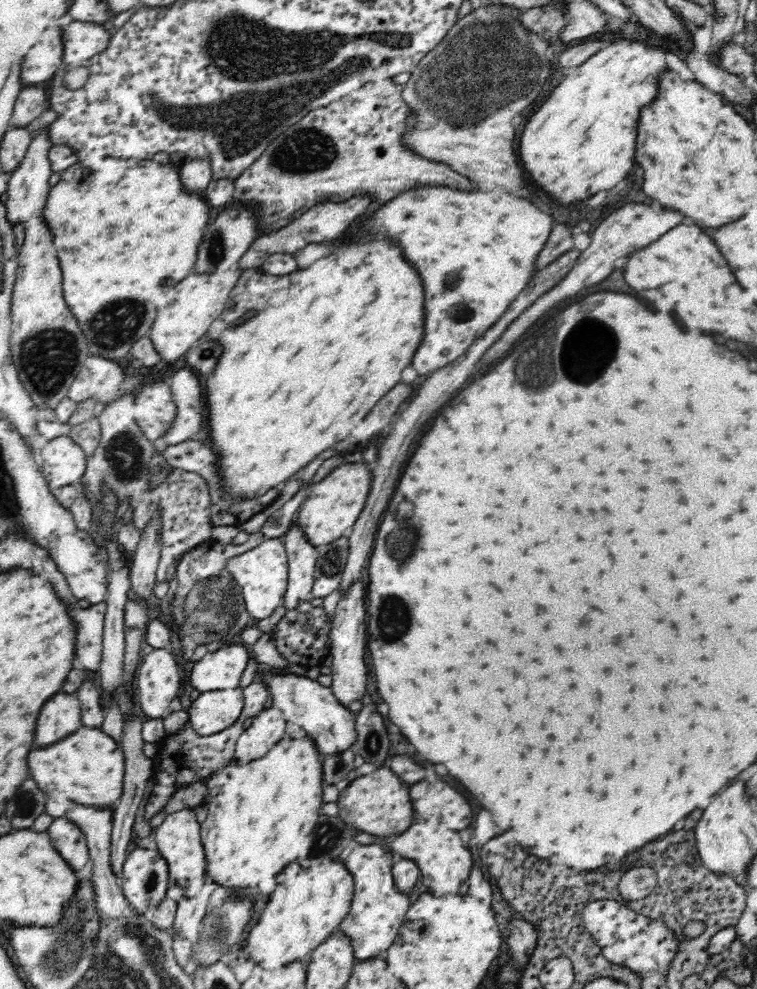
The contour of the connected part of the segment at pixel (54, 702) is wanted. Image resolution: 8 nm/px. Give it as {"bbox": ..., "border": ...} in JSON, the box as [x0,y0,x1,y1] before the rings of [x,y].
{"bbox":[34,693,81,748],"border":[[[75,693],[56,694],[40,710],[34,748],[56,744],[58,740],[76,732],[80,722],[81,705]]]}

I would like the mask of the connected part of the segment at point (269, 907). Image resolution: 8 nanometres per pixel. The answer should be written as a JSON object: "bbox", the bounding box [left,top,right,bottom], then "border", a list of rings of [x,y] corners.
{"bbox":[241,859,354,965],"border":[[[334,859],[314,863],[310,868],[302,868],[296,876],[277,885],[271,899],[265,904],[266,908],[260,914],[256,926],[249,928],[241,950],[247,952],[248,959],[254,964],[260,965],[285,965],[294,961],[308,960],[309,954],[339,928],[350,910],[352,896],[354,896],[354,879],[352,873],[346,869],[344,861]]]}

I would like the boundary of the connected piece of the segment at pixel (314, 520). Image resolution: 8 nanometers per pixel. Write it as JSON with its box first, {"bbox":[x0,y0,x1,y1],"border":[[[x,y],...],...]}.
{"bbox":[295,461,372,547],"border":[[[360,461],[342,464],[308,490],[310,496],[301,504],[295,521],[312,545],[320,547],[347,535],[369,498],[372,467]]]}

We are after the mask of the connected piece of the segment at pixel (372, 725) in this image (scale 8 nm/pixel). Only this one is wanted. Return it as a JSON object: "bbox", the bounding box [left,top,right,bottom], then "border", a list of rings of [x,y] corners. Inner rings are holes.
{"bbox":[354,704,388,768],"border":[[[366,704],[355,716],[357,742],[354,751],[364,758],[364,762],[380,768],[388,758],[388,730],[384,718],[376,712],[374,704]]]}

